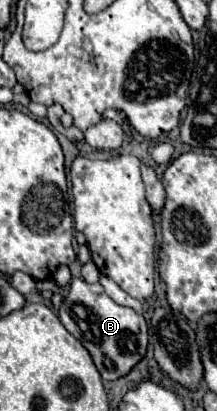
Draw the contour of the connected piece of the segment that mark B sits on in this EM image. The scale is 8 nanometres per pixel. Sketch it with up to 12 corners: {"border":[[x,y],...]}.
{"border":[[72,279],[62,325],[104,381],[130,373],[148,347],[146,319],[100,283]]}

